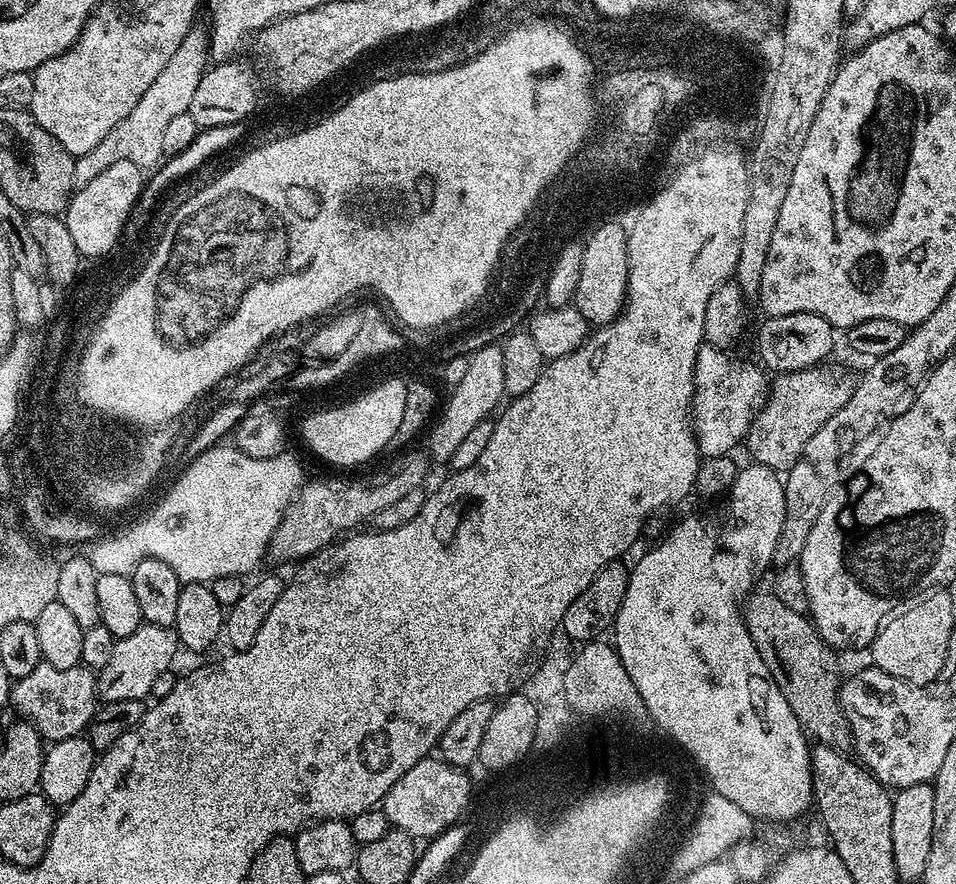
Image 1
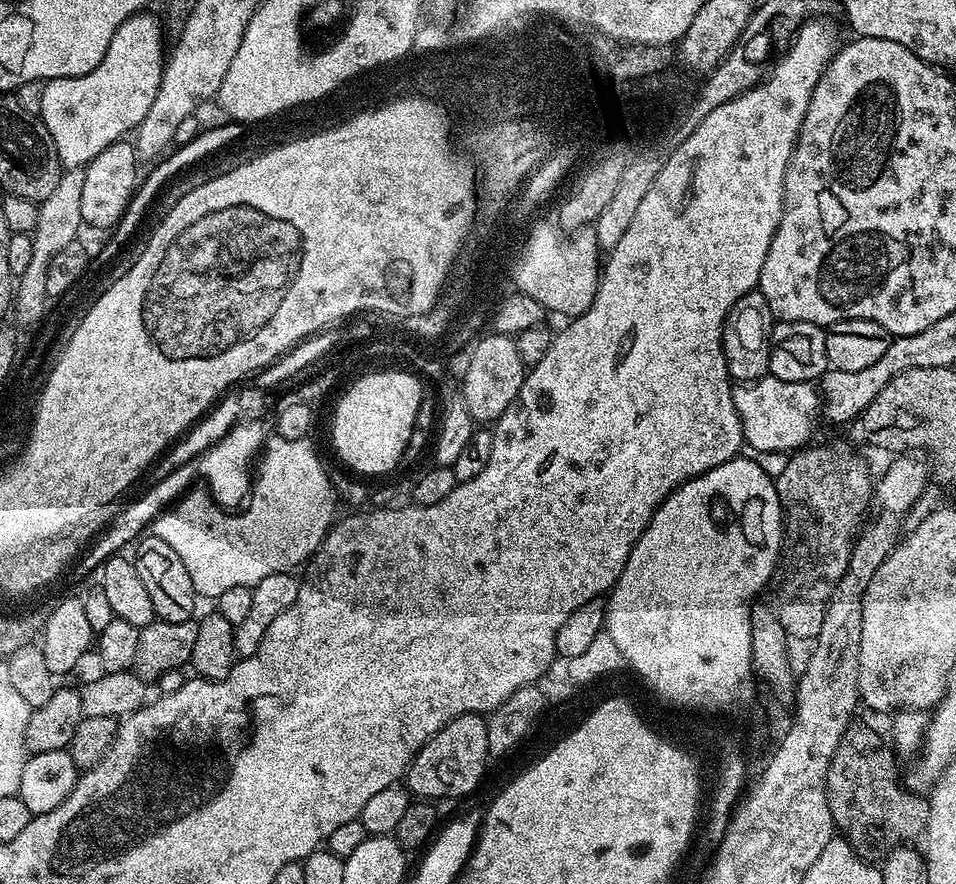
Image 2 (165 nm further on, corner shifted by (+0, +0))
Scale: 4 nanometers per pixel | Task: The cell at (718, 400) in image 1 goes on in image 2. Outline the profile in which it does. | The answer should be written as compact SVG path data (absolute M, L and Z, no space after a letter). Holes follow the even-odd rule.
M771 374L751 384L737 383L732 390L734 406L742 422L745 445L764 452L791 454L807 445L822 412L822 396L815 383L786 382Z

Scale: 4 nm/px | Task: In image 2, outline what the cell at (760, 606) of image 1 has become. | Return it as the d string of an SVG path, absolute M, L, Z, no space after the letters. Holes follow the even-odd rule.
M849 726L845 730L838 750L834 750L834 758L830 762L826 778L830 814L839 835L856 849L858 856L869 862L880 862L889 852L915 841L912 840L915 836L916 839L923 837L924 828L927 827L930 818L930 810L923 795L908 791L902 783L901 773L900 776L896 773L897 757L889 747L880 748L879 734L872 728L856 727Z

